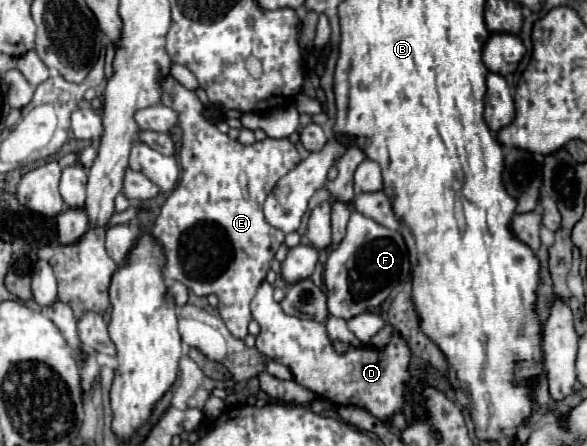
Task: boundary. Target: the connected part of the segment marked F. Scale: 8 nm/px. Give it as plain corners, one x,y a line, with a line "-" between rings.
353,212
347,224
347,236
329,254
325,264
329,314
349,320
367,308
375,308
405,276
409,276
409,254
403,236
397,230
389,230
375,220

